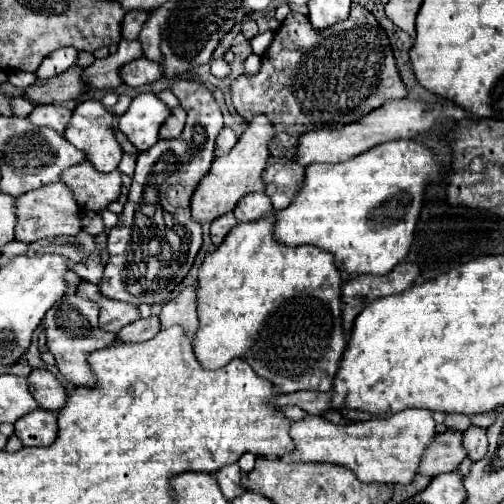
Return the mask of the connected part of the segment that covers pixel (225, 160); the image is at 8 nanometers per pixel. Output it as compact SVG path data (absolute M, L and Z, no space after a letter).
M258 114L254 116L254 120L246 126L244 134L240 136L238 144L230 150L230 154L214 158L210 172L206 174L206 178L198 184L194 196L192 196L192 218L196 222L212 222L218 216L224 216L228 212L234 210L236 202L250 194L250 192L264 192L264 180L262 180L262 172L268 164L270 158L270 142L274 140L276 130L274 124L270 122L270 118L266 114Z

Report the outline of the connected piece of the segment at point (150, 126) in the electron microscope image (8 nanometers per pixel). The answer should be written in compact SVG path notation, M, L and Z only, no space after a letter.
M142 92L120 116L120 130L138 150L148 150L158 142L158 130L170 114L170 108L154 92Z

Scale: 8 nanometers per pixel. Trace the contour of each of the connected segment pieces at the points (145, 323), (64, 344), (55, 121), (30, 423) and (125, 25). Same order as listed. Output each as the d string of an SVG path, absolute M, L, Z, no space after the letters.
M150 316L150 318L140 318L130 322L128 326L124 326L118 332L118 340L120 342L144 342L148 338L154 338L160 330L160 322L158 316Z
M68 292L60 302L56 302L46 312L44 328L46 328L46 336L48 336L48 350L54 354L60 374L72 386L94 388L96 376L86 358L92 350L100 350L100 348L106 348L116 342L114 332L102 332L102 328L98 326L98 306L90 300L76 296L74 292Z
M44 104L44 106L36 106L32 110L32 114L28 116L28 120L34 126L48 126L48 128L56 130L58 134L64 134L70 118L72 118L72 110L66 108L64 104Z
M34 410L26 416L22 416L14 424L14 434L22 440L24 446L50 446L56 438L58 426L56 426L56 414L48 410Z
M144 10L126 12L124 22L122 22L122 36L126 40L136 40L140 36L140 30L146 20L148 20L148 12L144 12Z

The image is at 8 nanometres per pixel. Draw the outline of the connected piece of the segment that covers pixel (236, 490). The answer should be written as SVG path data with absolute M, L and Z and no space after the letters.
M230 464L230 466L224 466L222 470L218 470L216 472L216 480L218 480L218 486L220 486L222 494L228 500L234 500L242 492L246 492L246 488L242 488L242 484L240 484L242 470L238 470L238 464Z

